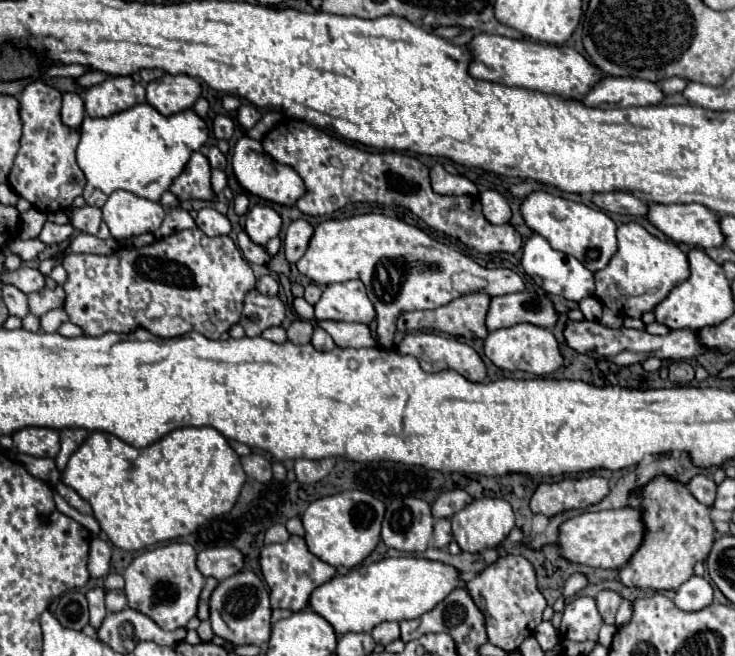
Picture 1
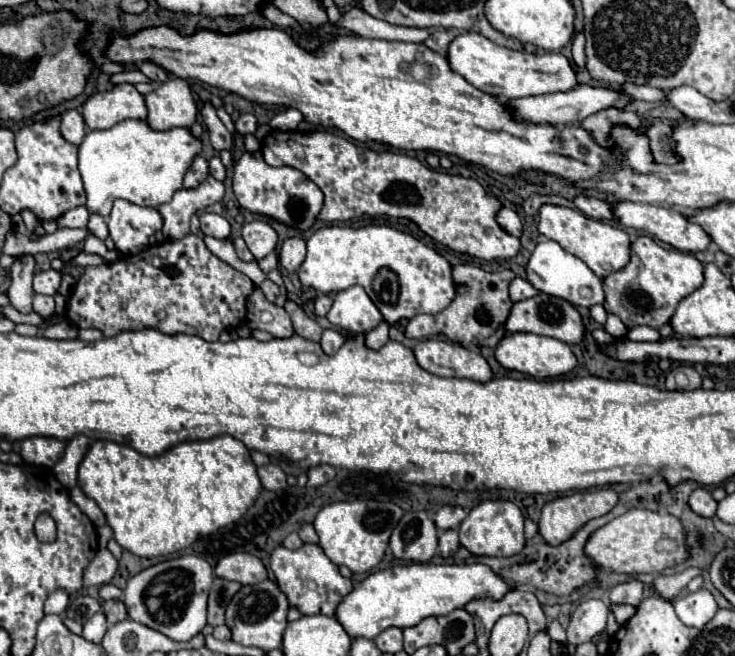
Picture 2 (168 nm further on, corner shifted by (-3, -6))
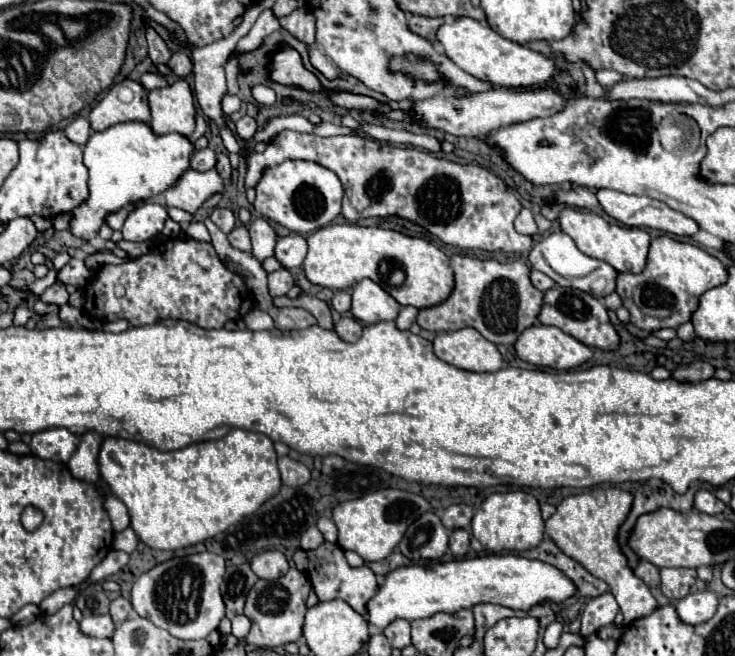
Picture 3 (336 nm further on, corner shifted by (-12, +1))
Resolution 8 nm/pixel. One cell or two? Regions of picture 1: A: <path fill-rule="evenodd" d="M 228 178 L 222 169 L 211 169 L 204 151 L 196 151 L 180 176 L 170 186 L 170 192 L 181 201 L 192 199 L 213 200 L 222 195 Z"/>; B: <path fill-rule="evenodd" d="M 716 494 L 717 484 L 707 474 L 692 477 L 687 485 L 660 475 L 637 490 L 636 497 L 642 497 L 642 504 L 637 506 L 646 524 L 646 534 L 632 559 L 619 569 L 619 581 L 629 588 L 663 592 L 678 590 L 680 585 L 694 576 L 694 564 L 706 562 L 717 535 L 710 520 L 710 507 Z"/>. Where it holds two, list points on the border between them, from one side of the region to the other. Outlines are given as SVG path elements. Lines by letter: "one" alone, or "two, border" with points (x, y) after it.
A: two, border (211, 169), (209, 176), (211, 189), (217, 195)
B: two, border (686, 485), (686, 488), (709, 508)

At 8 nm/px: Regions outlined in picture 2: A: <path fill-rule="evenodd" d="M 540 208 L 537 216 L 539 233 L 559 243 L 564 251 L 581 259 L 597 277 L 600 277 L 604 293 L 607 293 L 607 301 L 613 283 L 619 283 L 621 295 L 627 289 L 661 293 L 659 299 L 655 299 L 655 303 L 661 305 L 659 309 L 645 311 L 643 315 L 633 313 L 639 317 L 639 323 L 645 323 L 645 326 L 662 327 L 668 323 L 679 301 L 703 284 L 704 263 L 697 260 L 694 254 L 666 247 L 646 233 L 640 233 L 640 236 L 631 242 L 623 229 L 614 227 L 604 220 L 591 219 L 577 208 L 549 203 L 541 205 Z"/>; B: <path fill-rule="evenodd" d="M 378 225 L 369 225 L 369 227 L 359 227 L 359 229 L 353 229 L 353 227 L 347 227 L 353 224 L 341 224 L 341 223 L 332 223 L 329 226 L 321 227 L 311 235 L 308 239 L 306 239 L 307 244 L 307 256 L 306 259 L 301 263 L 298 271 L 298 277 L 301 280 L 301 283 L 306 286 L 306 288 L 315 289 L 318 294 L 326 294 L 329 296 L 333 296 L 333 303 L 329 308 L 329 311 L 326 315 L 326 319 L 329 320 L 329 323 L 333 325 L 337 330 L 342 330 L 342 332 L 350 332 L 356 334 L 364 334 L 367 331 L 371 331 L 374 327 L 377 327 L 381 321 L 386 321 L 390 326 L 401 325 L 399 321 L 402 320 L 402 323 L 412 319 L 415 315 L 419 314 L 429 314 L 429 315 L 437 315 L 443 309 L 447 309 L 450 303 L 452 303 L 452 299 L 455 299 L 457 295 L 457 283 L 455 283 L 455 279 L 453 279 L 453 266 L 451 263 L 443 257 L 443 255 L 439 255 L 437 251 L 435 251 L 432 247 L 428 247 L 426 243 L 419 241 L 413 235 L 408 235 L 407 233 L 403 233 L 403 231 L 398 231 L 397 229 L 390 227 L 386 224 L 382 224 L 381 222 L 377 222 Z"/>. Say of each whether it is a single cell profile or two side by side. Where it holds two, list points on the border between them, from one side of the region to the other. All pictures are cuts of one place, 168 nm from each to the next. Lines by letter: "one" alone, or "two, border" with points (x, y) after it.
A: two, border (631, 242), (629, 244), (629, 258), (627, 262), (602, 280)
B: two, border (332, 295), (352, 284), (358, 284), (366, 292), (384, 319)

